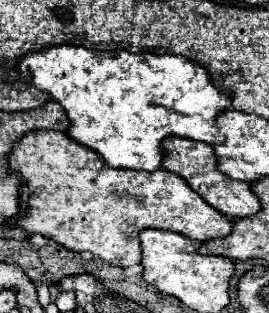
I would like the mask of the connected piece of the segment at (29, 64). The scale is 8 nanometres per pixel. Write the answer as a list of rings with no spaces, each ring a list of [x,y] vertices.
[[[50,46],[42,52],[28,54],[20,60],[18,72],[24,80],[32,82],[38,90],[44,90],[64,106],[70,128],[68,136],[76,142],[98,152],[112,168],[130,168],[154,172],[164,160],[164,138],[184,136],[206,144],[222,144],[224,136],[216,128],[216,116],[224,110],[234,110],[228,92],[218,90],[206,68],[174,54],[150,54],[150,52],[98,52],[84,46]]]

